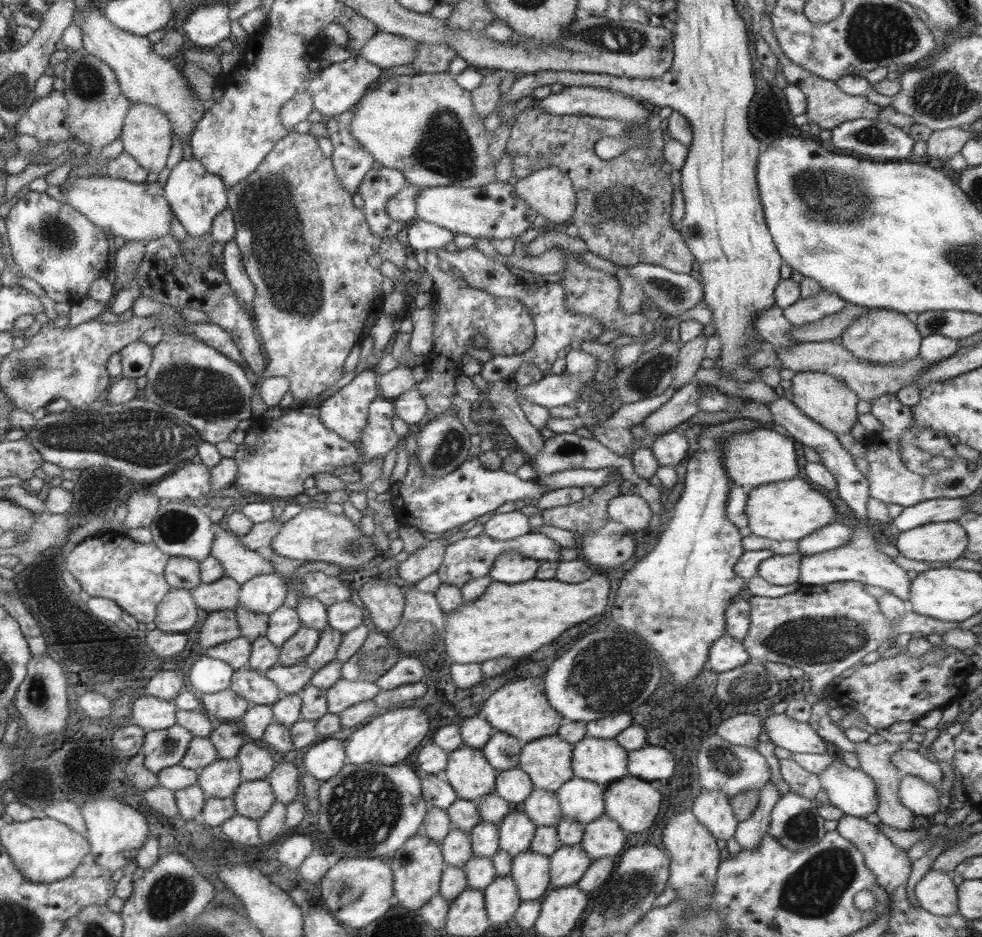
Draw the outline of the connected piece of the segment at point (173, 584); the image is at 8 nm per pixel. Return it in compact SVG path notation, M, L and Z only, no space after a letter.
M168 556L164 578L170 588L195 588L200 583L199 573L198 562L193 558Z

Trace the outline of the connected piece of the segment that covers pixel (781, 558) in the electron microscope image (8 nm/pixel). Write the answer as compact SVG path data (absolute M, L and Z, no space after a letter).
M798 554L771 555L759 562L756 574L775 586L787 586L798 581L800 558Z

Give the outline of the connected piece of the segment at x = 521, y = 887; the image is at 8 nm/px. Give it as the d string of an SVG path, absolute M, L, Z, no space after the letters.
M529 847L512 857L510 876L521 901L536 900L547 892L550 883L550 860Z

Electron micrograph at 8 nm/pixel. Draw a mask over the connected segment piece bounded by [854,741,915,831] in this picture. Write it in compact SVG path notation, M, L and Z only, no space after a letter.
M867 741L859 742L854 748L857 757L857 768L867 774L873 780L876 787L877 807L875 814L879 817L879 823L901 831L911 831L912 820L915 817L905 806L900 804L898 798L898 785L904 774L890 762L890 756L900 750L901 743L881 742L881 744L869 744Z

